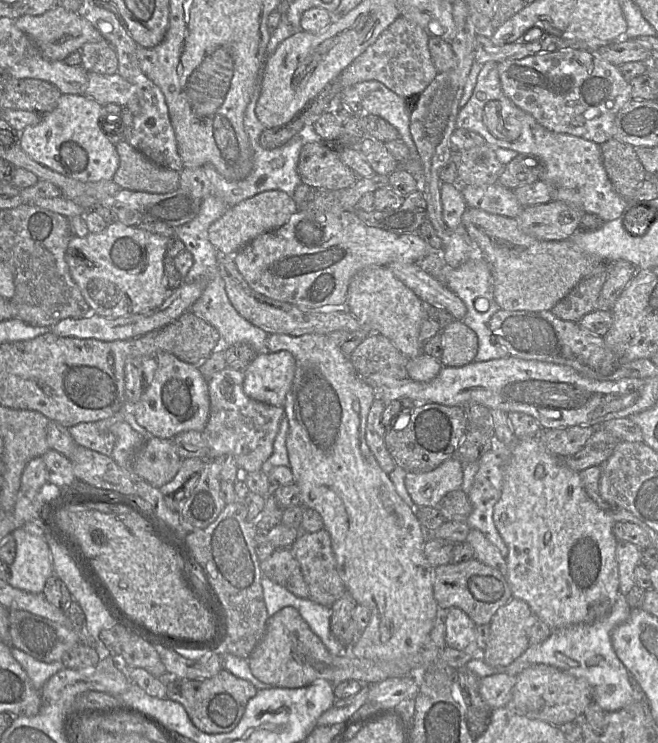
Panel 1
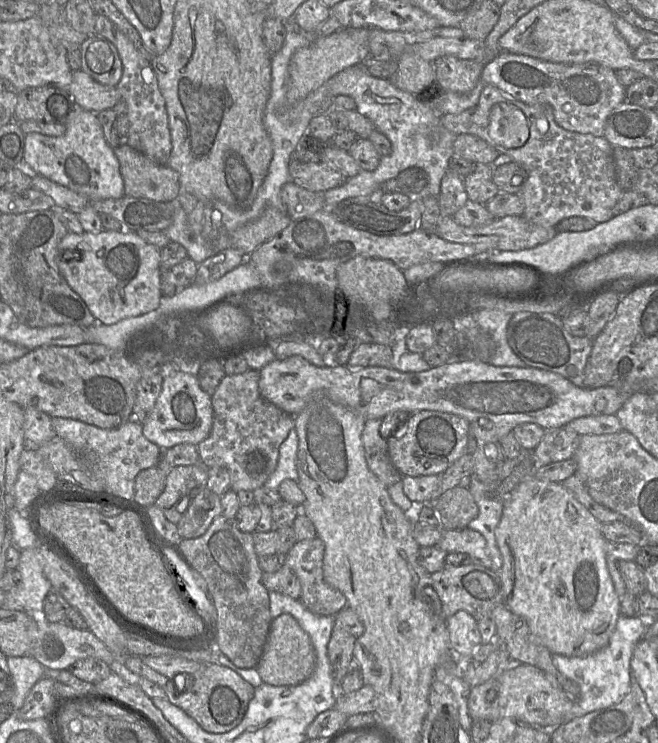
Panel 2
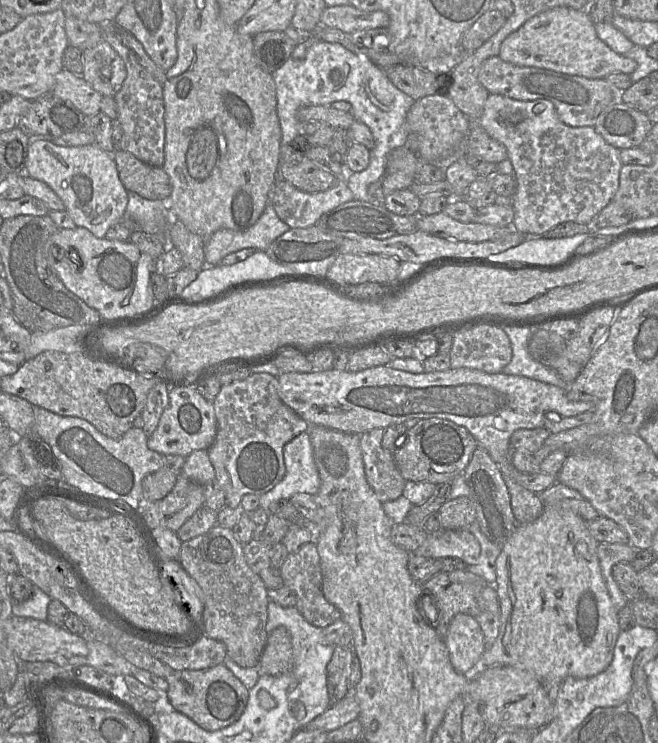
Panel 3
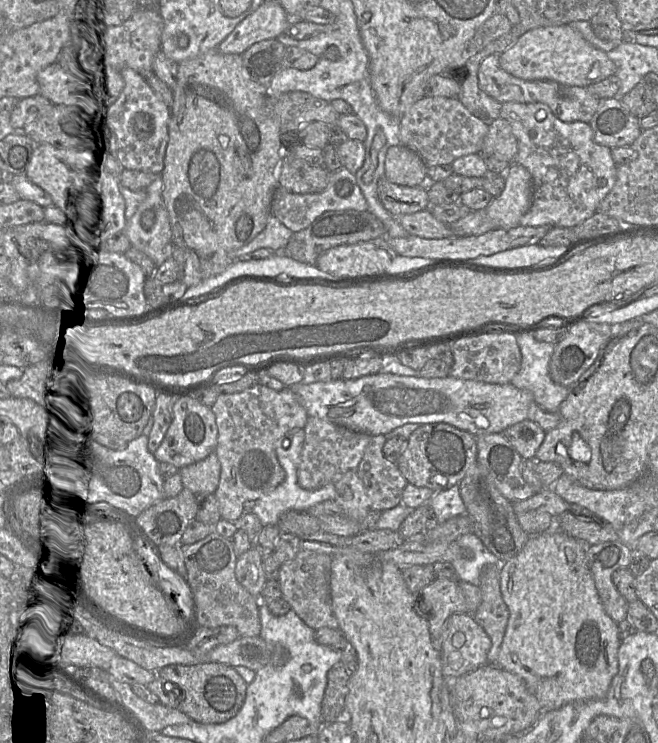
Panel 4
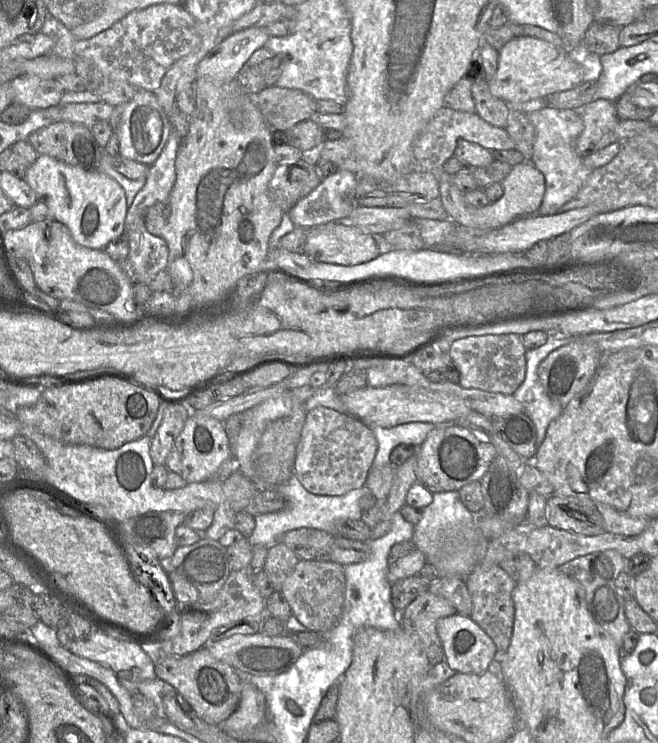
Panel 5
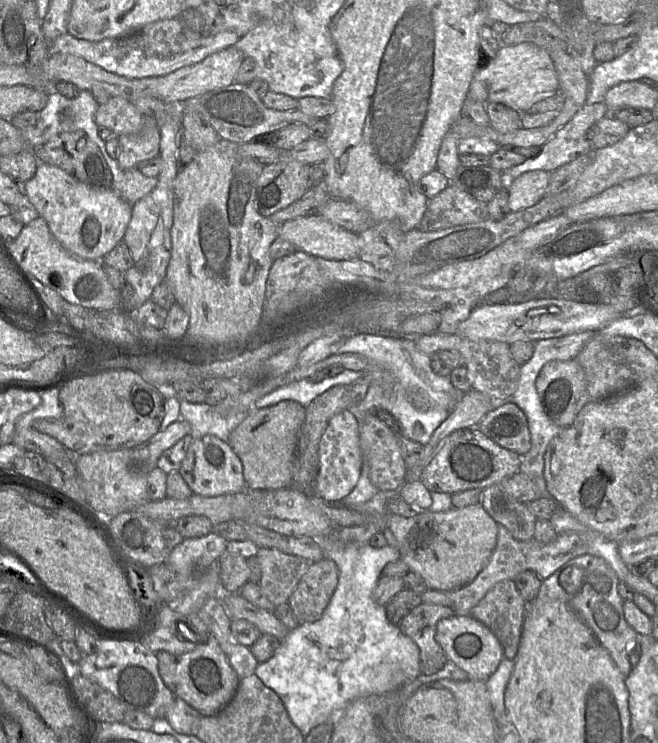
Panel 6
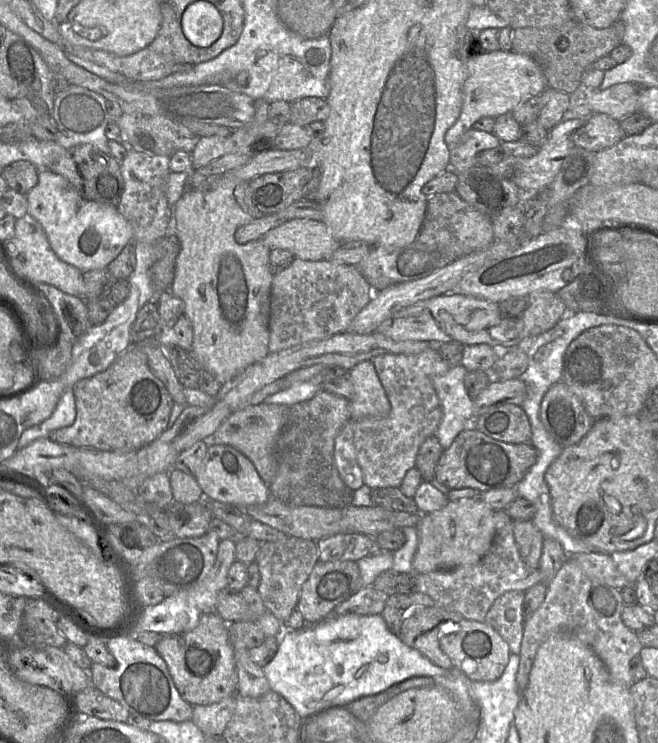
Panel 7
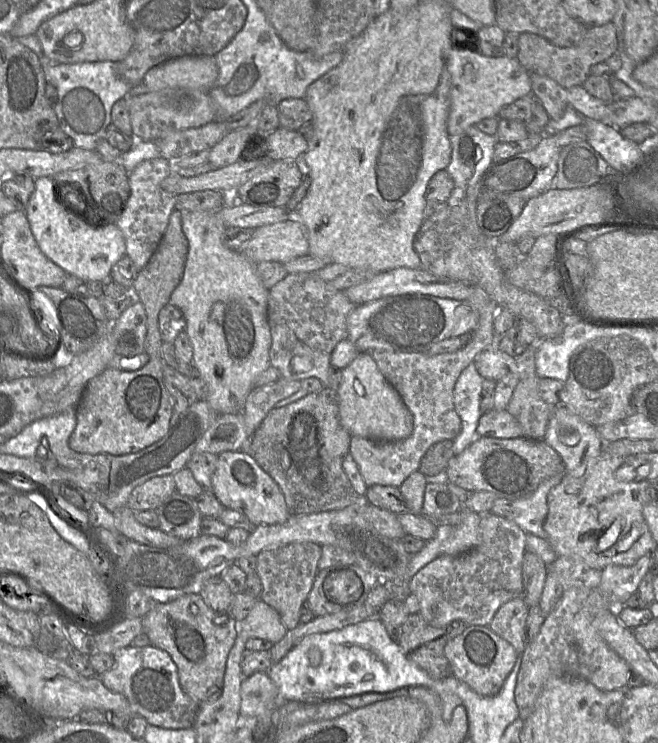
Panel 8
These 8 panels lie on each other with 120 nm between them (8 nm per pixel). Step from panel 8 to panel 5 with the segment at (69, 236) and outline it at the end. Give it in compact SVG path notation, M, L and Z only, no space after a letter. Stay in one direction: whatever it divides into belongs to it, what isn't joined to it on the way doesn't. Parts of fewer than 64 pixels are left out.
M39 155L26 172L24 180L36 193L38 201L42 201L47 205L53 220L57 220L67 226L77 244L88 249L103 250L108 243L124 233L124 223L128 211L126 194L122 186L105 173L87 171L48 155Z

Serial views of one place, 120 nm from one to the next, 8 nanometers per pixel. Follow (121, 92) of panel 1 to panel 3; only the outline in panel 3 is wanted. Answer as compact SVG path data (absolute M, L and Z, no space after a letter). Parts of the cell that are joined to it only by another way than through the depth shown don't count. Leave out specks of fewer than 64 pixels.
M63 69L57 74L51 93L71 102L87 117L101 112L100 104L104 96L96 91L81 75L76 75L69 70Z

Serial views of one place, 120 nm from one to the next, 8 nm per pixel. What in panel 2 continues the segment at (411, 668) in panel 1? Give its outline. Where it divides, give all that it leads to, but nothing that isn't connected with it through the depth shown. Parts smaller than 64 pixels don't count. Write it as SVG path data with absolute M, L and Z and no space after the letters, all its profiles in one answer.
M284 613L272 619L261 659L256 666L263 683L273 686L293 686L309 679L316 669L316 653L309 635L297 620Z

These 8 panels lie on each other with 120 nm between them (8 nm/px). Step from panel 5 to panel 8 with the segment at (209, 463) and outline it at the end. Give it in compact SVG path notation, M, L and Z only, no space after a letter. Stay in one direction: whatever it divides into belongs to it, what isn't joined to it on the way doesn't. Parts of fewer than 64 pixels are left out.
M224 451L218 454L217 466L212 476L212 493L225 508L245 515L255 527L284 523L291 516L280 487L259 466L250 452Z

